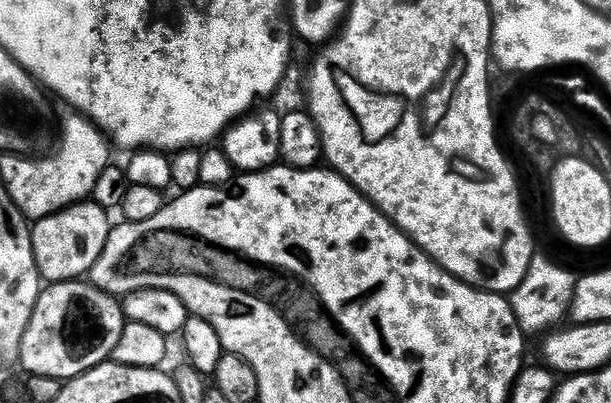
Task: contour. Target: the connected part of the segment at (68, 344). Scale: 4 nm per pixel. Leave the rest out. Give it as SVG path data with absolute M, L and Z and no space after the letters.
M51 284L40 291L33 318L21 342L19 364L31 376L48 376L64 382L73 380L114 357L124 323L122 303L94 284Z

